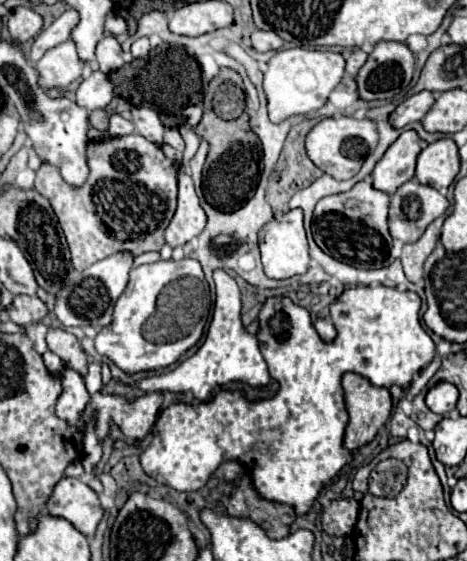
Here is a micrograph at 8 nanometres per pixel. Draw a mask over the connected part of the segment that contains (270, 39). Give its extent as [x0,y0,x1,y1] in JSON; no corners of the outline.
[250,32,282,52]

